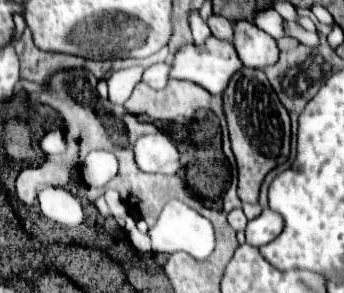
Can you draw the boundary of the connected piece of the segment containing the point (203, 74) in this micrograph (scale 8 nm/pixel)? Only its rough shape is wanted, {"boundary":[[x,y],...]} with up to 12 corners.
{"boundary":[[226,40],[184,46],[172,78],[222,96],[244,68]]}

